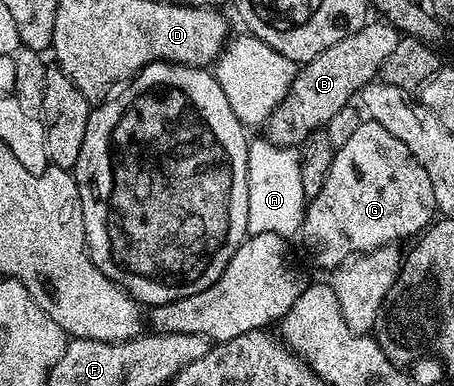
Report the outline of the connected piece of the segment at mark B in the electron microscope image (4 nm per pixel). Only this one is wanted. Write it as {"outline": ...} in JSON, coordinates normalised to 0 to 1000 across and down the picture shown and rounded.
{"outline":[[[824,49],[797,65],[793,80],[767,91],[767,101],[731,111],[722,132],[705,132],[696,153],[672,161],[650,194],[648,212],[634,225],[623,262],[588,306],[581,321],[584,363],[604,376],[656,381],[689,342],[716,337],[722,326],[718,321],[769,262],[782,259],[791,233],[817,218],[839,192],[846,153],[863,142],[877,104],[881,88],[866,65],[855,65],[839,49]]]}

